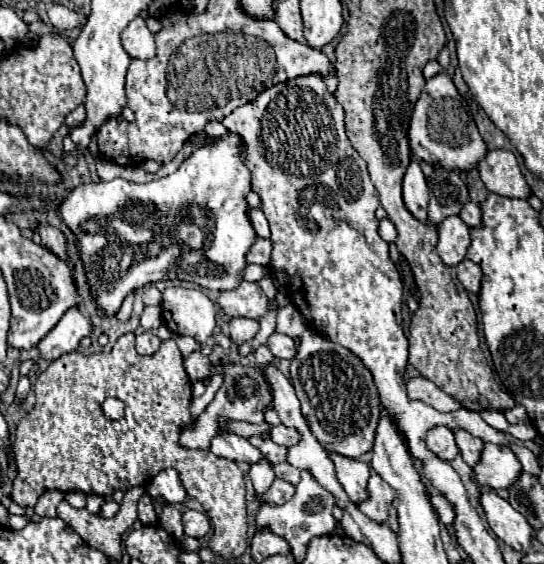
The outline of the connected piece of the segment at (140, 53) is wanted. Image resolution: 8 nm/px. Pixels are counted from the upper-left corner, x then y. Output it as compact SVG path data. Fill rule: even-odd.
M133 19L127 29L121 33L121 45L133 59L151 59L155 57L155 39L153 35L139 35L139 25L145 29L145 21Z

